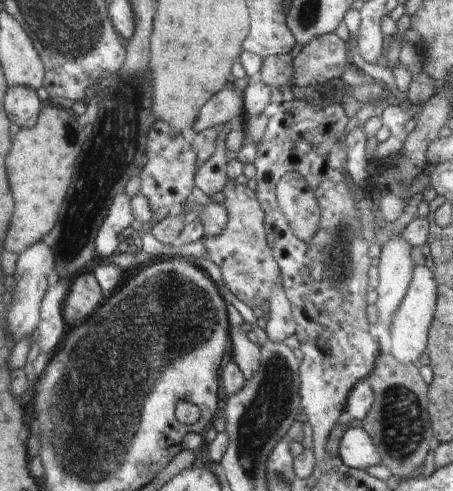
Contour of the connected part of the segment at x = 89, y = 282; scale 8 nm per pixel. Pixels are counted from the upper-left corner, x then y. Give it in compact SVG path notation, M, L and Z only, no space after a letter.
M95 273L81 274L74 282L65 302L65 319L67 324L78 326L86 318L90 318L98 306L102 306L104 292Z

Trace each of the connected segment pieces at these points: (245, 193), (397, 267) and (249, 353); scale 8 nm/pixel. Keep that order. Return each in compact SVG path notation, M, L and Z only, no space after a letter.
M234 180L226 185L220 200L229 210L230 222L222 234L203 238L206 256L221 268L224 284L240 302L251 309L268 302L270 312L265 332L272 342L279 343L298 330L298 323L292 316L291 303L280 280L282 270L267 240L263 207L255 191Z
M402 233L391 237L377 251L379 284L376 305L378 318L391 326L391 320L413 279L414 263L410 255L412 245Z
M229 305L229 315L232 317L230 360L237 364L237 367L242 371L247 381L258 370L261 358L260 346L250 341L246 333L240 329L244 319L234 305Z

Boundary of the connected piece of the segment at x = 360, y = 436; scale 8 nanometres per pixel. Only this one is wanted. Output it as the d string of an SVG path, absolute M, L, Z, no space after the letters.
M360 427L347 428L339 442L339 457L350 468L363 470L381 464L379 450L374 441Z

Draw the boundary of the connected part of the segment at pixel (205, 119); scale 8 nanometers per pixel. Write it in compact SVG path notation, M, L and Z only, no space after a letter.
M230 84L203 108L194 130L201 133L222 124L228 124L240 112L243 112L242 95Z

